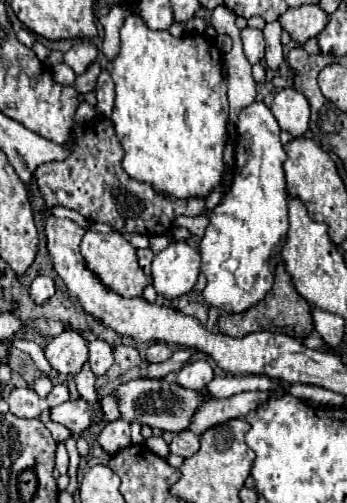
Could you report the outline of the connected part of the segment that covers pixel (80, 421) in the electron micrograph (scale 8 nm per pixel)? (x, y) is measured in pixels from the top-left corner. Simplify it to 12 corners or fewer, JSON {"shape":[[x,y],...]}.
{"shape":[[84,399],[50,409],[50,419],[82,435],[90,427],[92,405]]}

